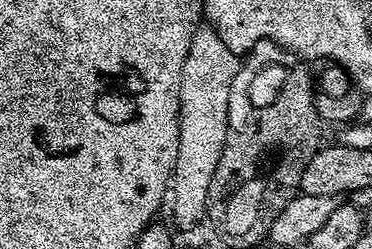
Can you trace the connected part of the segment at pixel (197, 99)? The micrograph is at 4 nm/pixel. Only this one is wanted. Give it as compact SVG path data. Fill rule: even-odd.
M201 26L189 42L189 54L181 70L179 83L179 145L175 171L169 185L169 208L175 219L174 227L191 228L207 214L209 182L217 170L221 150L229 135L228 117L229 86L240 68L240 57L215 33L210 26Z

